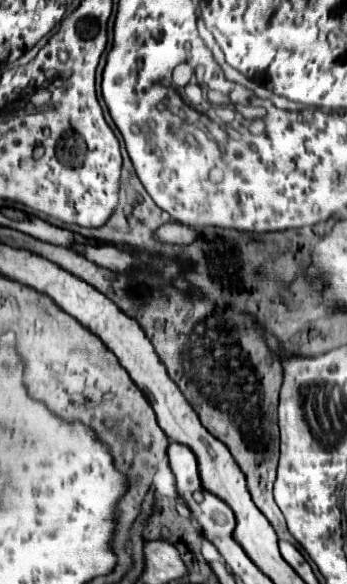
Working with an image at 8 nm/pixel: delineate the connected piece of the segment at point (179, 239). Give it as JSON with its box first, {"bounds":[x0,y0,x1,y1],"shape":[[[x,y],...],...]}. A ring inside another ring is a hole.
{"bounds":[157,223,195,243],"shape":[[[167,223],[157,231],[159,239],[165,243],[189,243],[195,237],[195,231],[191,227],[185,227],[181,223]]]}

